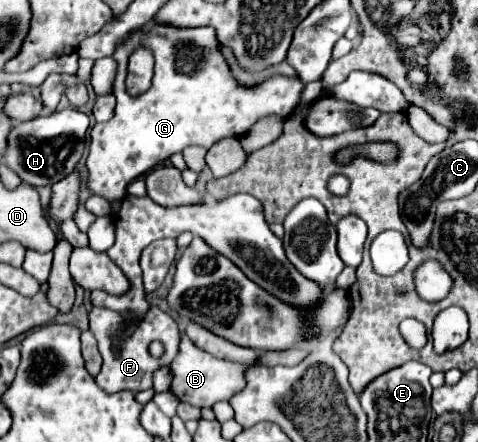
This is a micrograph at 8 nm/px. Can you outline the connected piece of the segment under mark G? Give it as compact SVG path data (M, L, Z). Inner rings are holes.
M150 23L120 45L114 59L118 63L112 85L116 111L104 125L92 127L90 155L86 159L88 189L108 203L122 201L130 181L170 159L174 153L182 153L188 145L212 147L224 137L238 139L262 115L274 113L288 117L298 105L300 91L304 89L298 77L290 79L282 75L270 77L254 89L240 87L232 79L230 69L218 51L212 27L174 29ZM136 45L148 45L156 53L156 67L152 87L138 97L130 97L124 89L124 75L128 55L136 49Z

